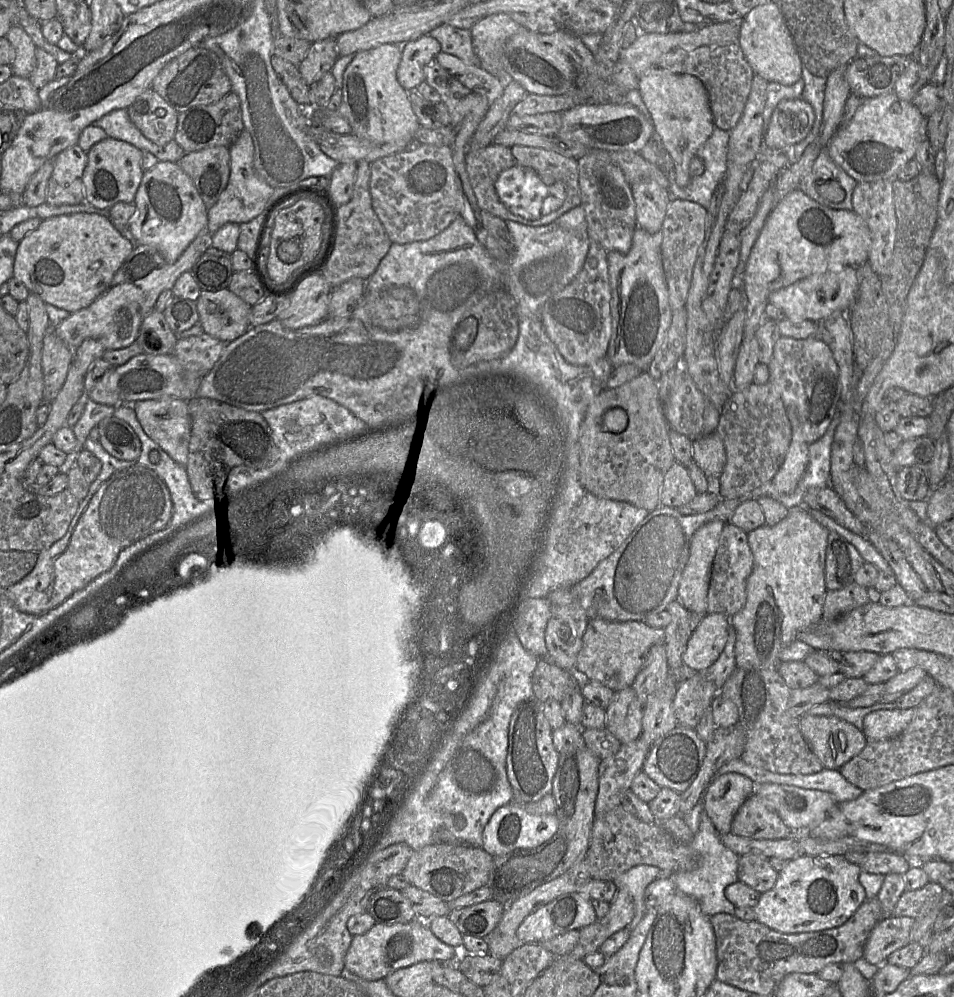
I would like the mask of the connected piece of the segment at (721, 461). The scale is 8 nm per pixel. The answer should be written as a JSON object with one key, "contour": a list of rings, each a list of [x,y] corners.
{"contour":[[[713,432],[692,440],[692,460],[708,479],[720,478],[726,460],[725,448],[720,436]]]}

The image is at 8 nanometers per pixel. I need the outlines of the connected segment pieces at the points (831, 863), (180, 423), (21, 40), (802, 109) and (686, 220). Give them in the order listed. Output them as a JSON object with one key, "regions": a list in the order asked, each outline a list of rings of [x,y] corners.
{"regions":[[[[801,855],[786,862],[778,873],[774,887],[761,894],[754,907],[756,920],[779,933],[797,934],[822,931],[845,923],[867,899],[864,887],[859,882],[862,872],[859,865],[841,855]]],[[[177,398],[150,399],[132,405],[135,415],[149,436],[173,461],[184,466],[187,463],[191,436],[191,418],[188,401]]],[[[13,25],[4,37],[12,44],[16,52],[10,64],[13,75],[29,78],[37,64],[35,43],[19,25]]],[[[802,97],[782,100],[766,126],[763,145],[768,149],[792,148],[807,137],[814,121],[814,110]]],[[[672,198],[663,221],[661,255],[672,311],[685,306],[698,250],[706,234],[708,211],[698,203]]]]}

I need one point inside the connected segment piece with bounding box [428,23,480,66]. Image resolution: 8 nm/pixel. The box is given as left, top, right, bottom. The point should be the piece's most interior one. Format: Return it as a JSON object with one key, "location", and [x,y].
{"location":[455,41]}

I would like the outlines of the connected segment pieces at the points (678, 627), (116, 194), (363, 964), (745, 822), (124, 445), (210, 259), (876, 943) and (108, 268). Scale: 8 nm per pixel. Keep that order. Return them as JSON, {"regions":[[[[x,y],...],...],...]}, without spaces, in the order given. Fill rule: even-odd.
{"regions":[[[[679,599],[671,602],[667,607],[671,615],[671,622],[665,628],[665,641],[670,675],[677,682],[685,681],[698,671],[688,667],[683,662],[683,653],[693,631],[701,622],[704,614],[698,614],[686,609]]],[[[108,136],[96,143],[87,155],[88,161],[83,173],[84,200],[96,208],[108,210],[118,202],[134,203],[144,174],[142,150]]],[[[415,919],[408,923],[375,923],[367,932],[355,935],[345,955],[345,968],[361,979],[376,981],[401,968],[423,962],[454,962],[460,950],[440,941],[426,921]]],[[[753,793],[744,801],[734,815],[730,833],[748,839],[775,840],[790,837],[790,831],[777,812],[772,807],[767,806],[767,801],[760,795]]],[[[104,418],[97,425],[98,441],[111,456],[120,460],[136,461],[141,455],[141,441],[125,421]]],[[[210,246],[190,272],[201,290],[217,291],[228,288],[235,271],[231,254]]],[[[890,916],[881,919],[871,931],[864,946],[864,959],[880,966],[894,951],[910,943],[910,932],[915,919]]],[[[79,212],[45,219],[17,248],[13,277],[45,303],[77,312],[102,295],[135,246],[110,219],[96,213]]]]}

